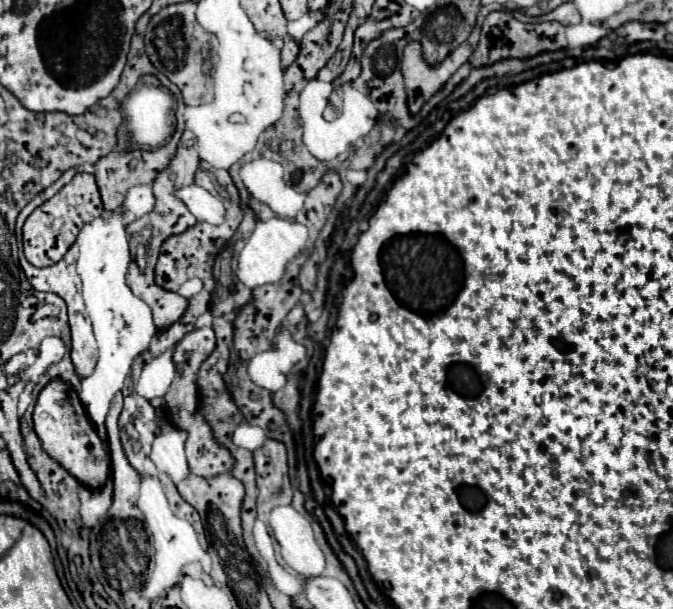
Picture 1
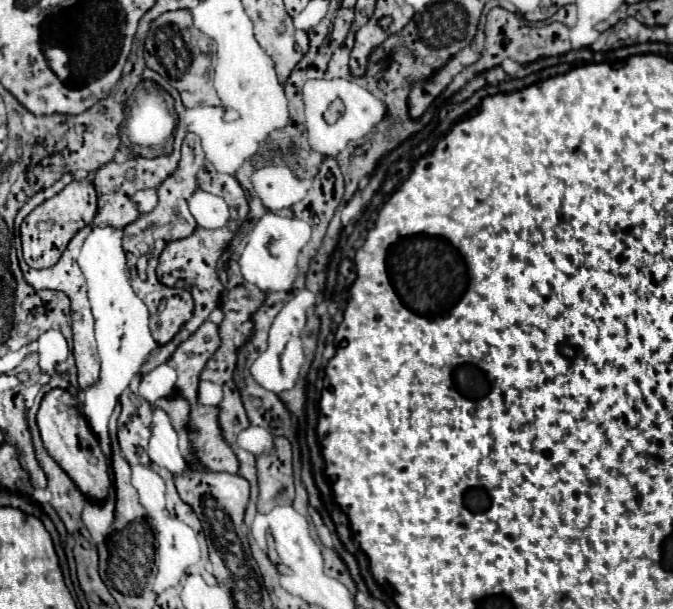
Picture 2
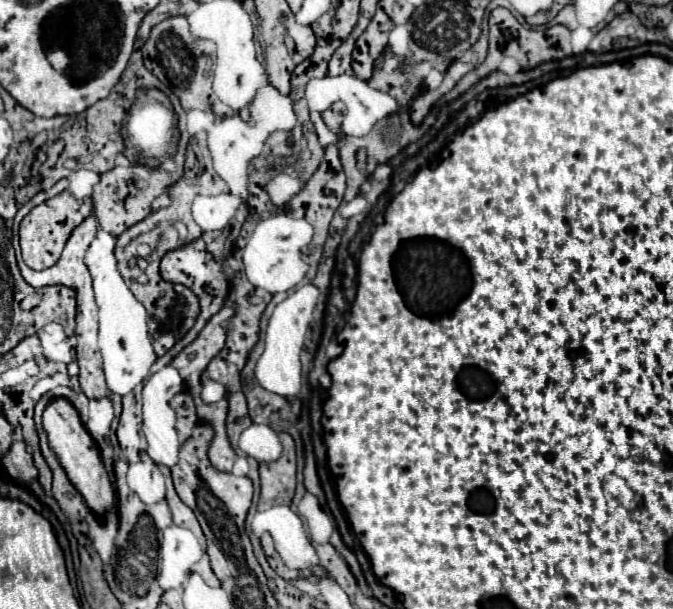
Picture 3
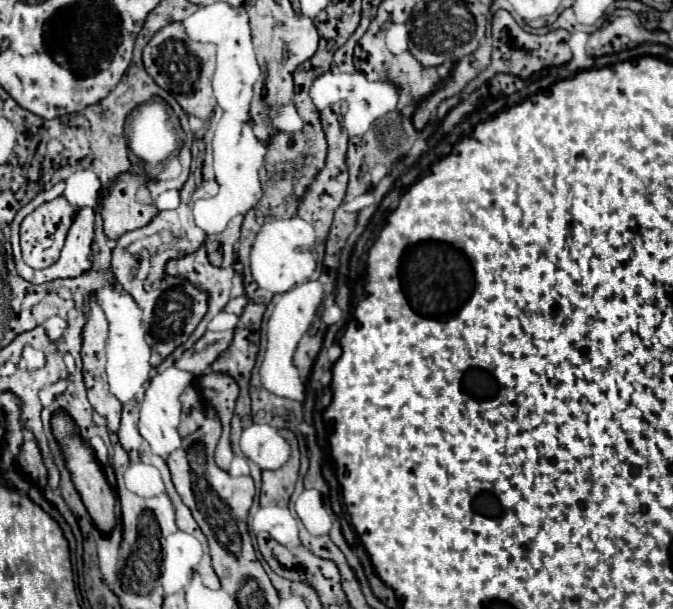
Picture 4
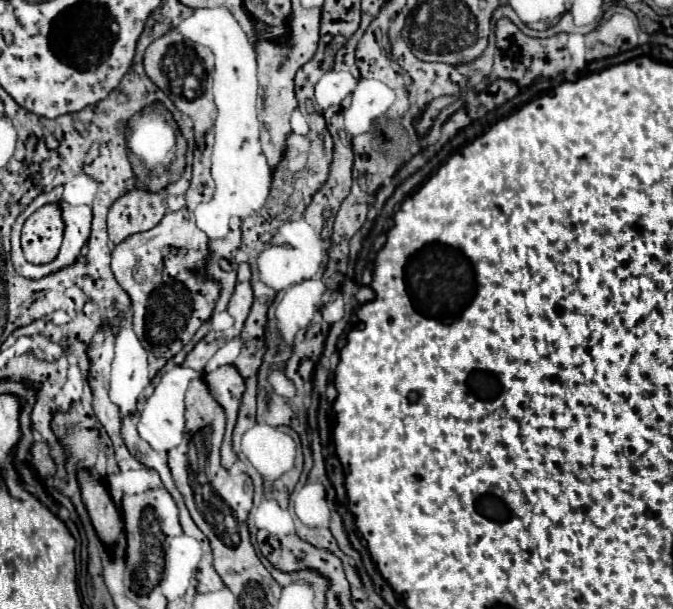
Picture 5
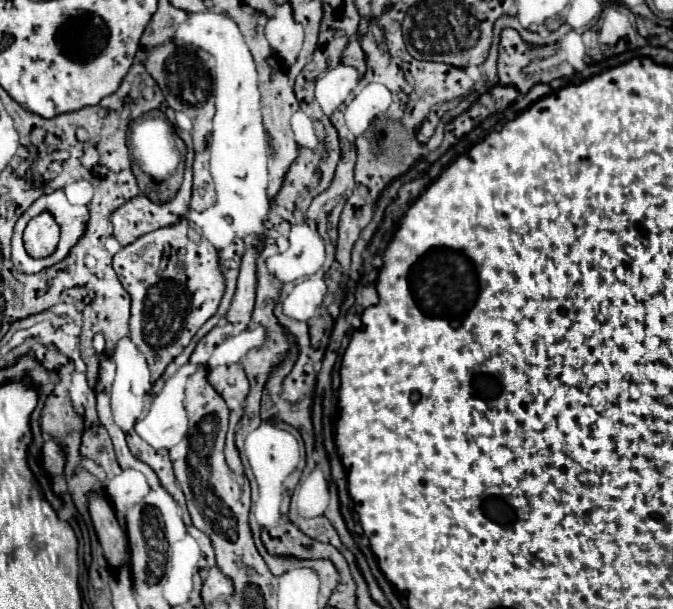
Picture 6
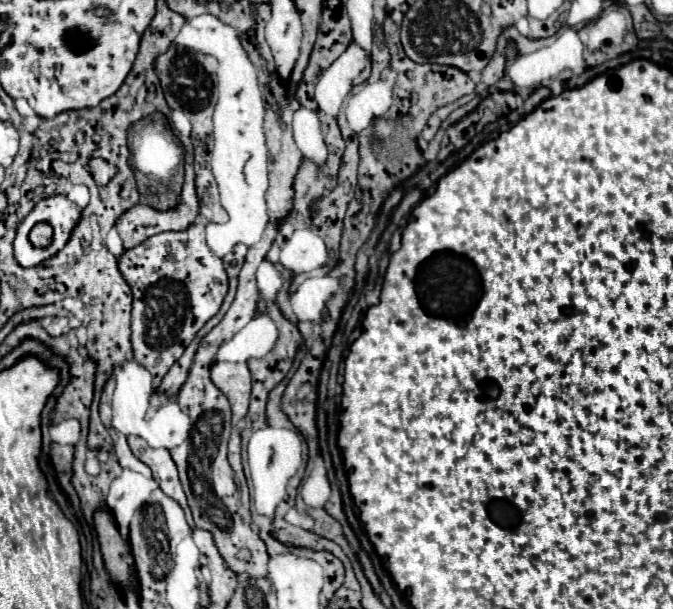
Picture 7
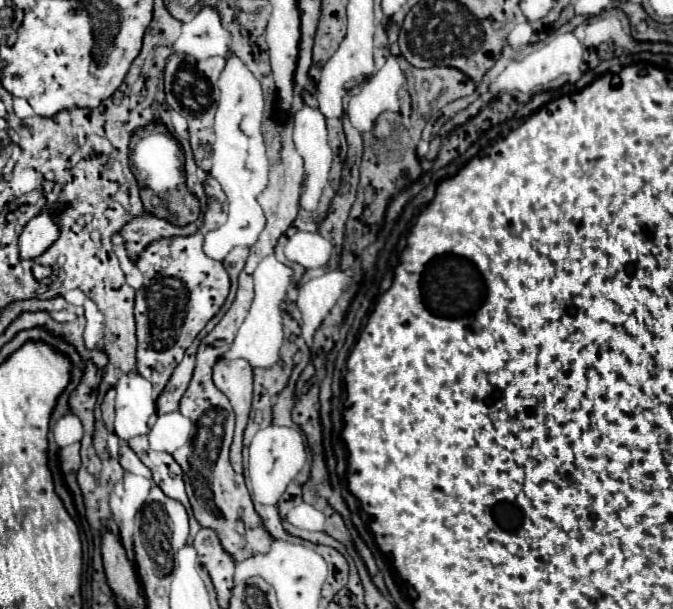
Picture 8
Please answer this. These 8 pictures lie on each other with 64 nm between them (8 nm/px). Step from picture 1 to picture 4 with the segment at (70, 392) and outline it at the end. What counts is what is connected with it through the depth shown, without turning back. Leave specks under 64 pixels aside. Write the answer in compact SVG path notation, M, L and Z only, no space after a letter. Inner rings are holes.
M58 410L52 414L50 418L50 426L52 426L52 434L56 438L56 442L60 444L62 448L62 454L64 454L64 462L66 462L66 468L72 476L72 482L74 486L78 488L80 496L82 496L82 502L88 510L88 514L92 516L92 522L96 524L98 530L102 532L112 532L118 518L116 518L116 494L112 490L112 486L108 484L106 476L104 476L104 470L100 466L100 462L96 460L94 456L94 450L90 448L90 444L78 434L78 428L74 424L74 420L64 412L64 410Z

